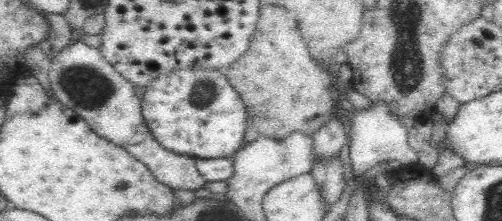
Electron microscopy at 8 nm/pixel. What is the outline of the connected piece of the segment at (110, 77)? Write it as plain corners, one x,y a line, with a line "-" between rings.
81,40
73,44
69,43
51,58
48,78
50,79
53,97
60,104
79,114
96,135
121,146
126,152
136,157
136,160
143,162
156,180
172,189
195,191
202,187
205,188
206,180
197,171
195,158
169,151
154,139
148,125
146,125
146,121
144,121
140,99
136,97
133,84
128,82
119,72
116,72
114,67
102,58
99,48
88,46

